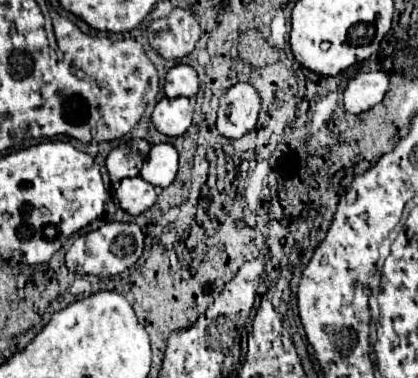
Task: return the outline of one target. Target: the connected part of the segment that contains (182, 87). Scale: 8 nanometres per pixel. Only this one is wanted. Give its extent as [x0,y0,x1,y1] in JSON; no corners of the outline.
[165,64,199,98]

